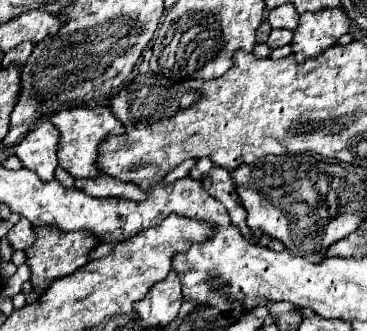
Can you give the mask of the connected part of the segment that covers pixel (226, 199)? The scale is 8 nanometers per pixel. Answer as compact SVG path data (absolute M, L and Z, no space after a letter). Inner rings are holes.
M213 165L211 171L203 177L203 187L207 189L207 193L209 193L211 197L219 199L219 201L227 207L233 225L239 225L239 231L241 231L247 239L255 241L253 235L249 233L249 227L245 225L245 217L247 217L247 215L245 215L243 209L239 209L239 201L237 201L237 195L235 195L235 191L233 191L231 173L229 173L227 169L223 169L223 167Z

